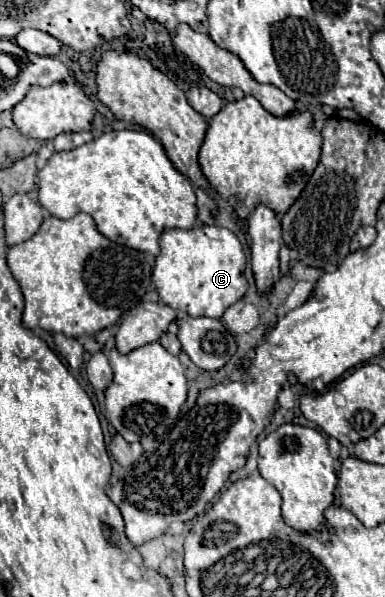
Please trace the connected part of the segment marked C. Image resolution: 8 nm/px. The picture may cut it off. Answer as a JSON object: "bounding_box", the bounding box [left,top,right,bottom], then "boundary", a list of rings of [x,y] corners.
{"bounding_box":[153,226,249,318],"boundary":[[[193,226],[191,230],[173,228],[161,236],[161,254],[155,260],[153,282],[161,300],[189,316],[221,318],[223,312],[241,300],[249,288],[245,278],[247,258],[237,236],[219,226]]]}

